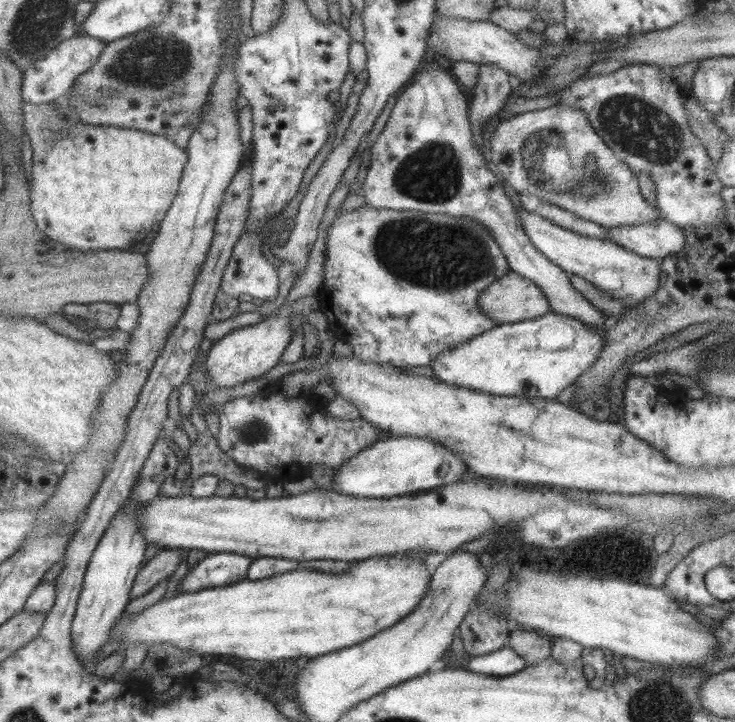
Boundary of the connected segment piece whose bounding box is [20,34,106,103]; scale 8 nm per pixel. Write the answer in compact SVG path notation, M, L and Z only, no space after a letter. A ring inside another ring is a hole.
M76 34L59 42L55 48L47 53L47 56L35 60L22 70L20 86L22 102L51 103L55 99L67 95L73 80L76 80L81 72L85 72L93 66L93 62L97 60L97 56L99 56L101 48L105 48L105 44L105 41L87 35L77 36Z

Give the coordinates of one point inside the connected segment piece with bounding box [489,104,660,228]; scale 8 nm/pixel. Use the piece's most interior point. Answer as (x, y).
(553, 153)

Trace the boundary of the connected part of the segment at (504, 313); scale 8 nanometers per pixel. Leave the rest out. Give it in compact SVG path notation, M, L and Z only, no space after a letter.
M513 272L489 284L477 298L476 308L497 324L536 319L549 312L543 291Z

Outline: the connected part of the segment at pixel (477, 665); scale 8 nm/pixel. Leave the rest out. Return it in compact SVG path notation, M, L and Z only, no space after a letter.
M508 647L498 649L487 655L468 656L463 666L473 673L493 676L516 674L525 667L523 658Z

